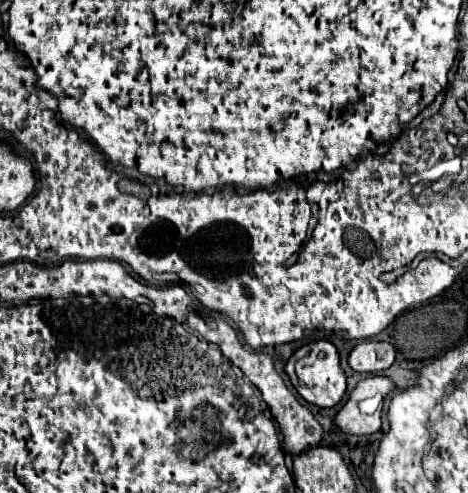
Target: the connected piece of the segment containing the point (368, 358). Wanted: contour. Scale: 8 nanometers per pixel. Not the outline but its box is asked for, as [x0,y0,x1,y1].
[348,342,396,374]

